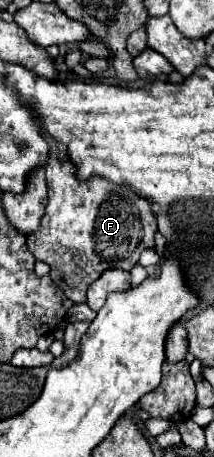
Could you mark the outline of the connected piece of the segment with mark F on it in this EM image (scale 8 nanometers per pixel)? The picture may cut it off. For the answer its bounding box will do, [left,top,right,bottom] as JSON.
[27,143,157,303]

